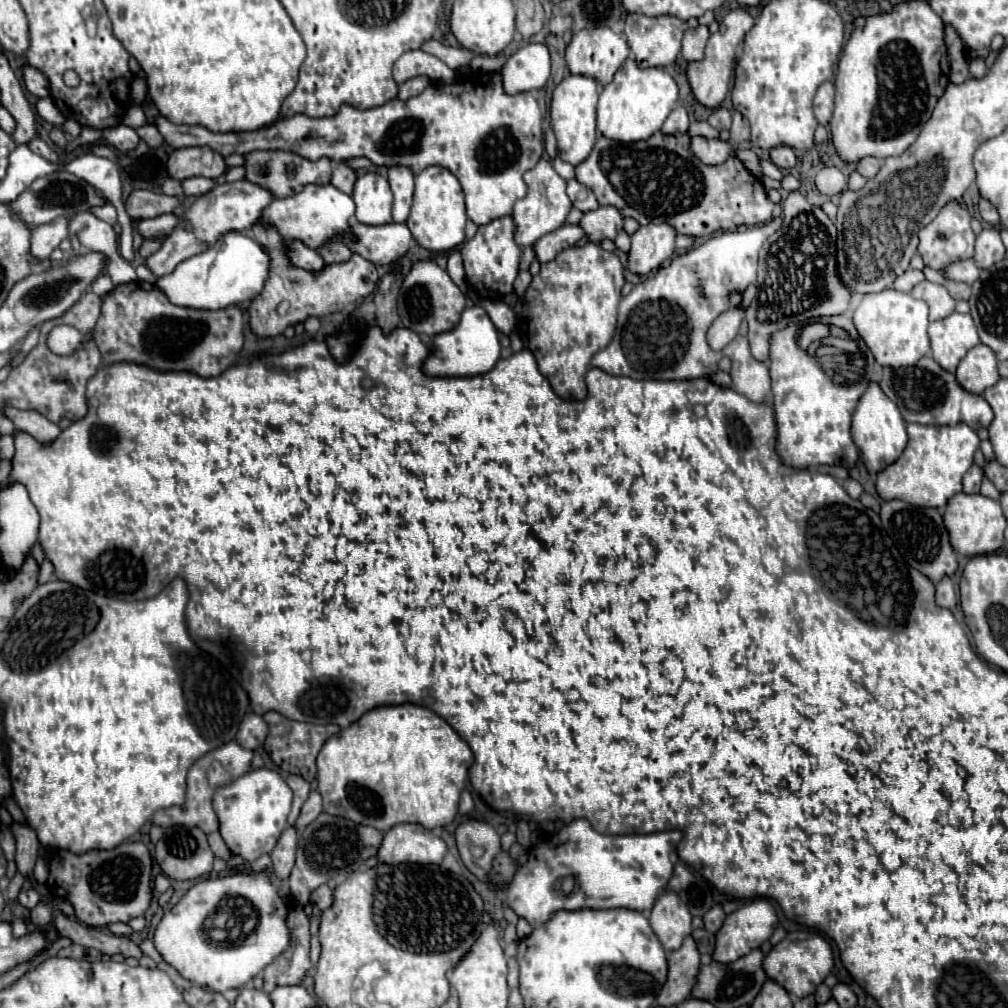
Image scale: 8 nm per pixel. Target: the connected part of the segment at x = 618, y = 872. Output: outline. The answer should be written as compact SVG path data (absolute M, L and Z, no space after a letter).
M579 818L563 826L561 832L529 852L529 862L519 868L511 886L507 888L507 904L533 928L549 922L559 910L651 910L659 892L665 890L671 878L673 864L669 860L681 832L653 832L653 834L601 834Z

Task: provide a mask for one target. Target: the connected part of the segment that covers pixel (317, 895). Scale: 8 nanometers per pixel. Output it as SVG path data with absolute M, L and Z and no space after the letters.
M325 884L325 886L319 886L317 890L313 890L311 894L311 904L317 906L317 910L327 910L333 902L333 892L331 888Z

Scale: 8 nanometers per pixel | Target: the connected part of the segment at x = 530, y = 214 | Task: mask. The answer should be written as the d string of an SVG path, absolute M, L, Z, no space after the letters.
M541 158L533 170L525 172L523 178L527 184L527 196L523 200L517 200L513 206L513 222L515 222L513 236L517 238L519 246L531 246L533 242L537 242L537 238L557 230L565 222L565 216L569 214L573 204L565 194L565 180L557 176L549 160Z

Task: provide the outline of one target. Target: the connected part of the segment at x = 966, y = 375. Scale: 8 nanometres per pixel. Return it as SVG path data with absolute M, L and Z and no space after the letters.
M977 344L957 366L957 382L971 394L983 394L985 388L993 386L999 380L997 374L997 358L991 348Z

